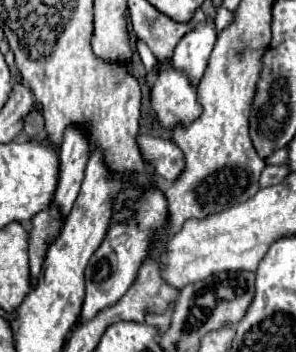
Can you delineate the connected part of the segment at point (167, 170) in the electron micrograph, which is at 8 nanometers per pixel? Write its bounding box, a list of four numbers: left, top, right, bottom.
[137,134,183,182]

